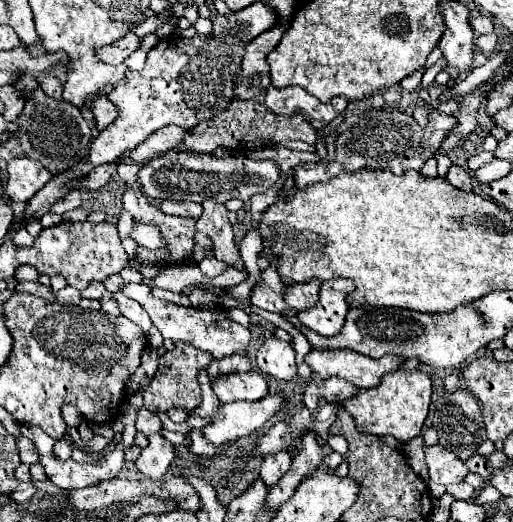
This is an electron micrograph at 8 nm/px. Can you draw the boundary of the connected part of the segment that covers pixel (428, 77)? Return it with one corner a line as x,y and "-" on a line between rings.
439,59
432,67
430,67
423,75
420,88
428,88
434,81
436,75
446,67
446,61

